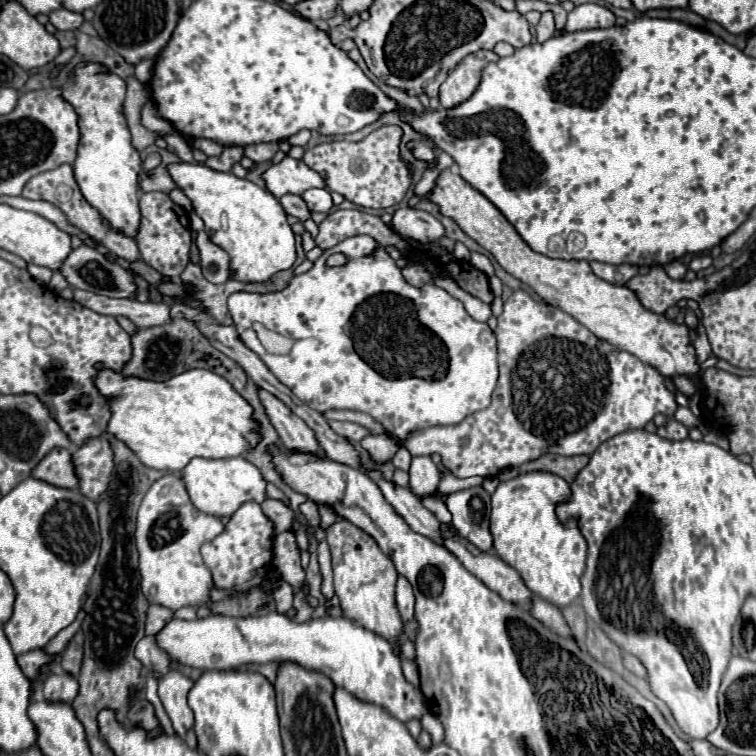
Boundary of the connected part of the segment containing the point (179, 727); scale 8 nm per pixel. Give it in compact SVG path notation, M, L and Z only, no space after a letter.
M169 671L165 677L159 679L159 699L167 715L171 717L179 737L185 737L185 733L193 727L193 711L187 705L187 693L193 685L195 681L179 671Z

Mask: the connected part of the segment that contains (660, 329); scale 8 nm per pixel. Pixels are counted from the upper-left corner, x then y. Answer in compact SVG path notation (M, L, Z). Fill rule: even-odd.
M443 169L439 173L433 189L425 197L435 203L445 217L451 217L465 235L487 249L509 275L529 285L545 303L575 317L601 341L611 343L619 351L633 353L643 363L653 365L669 377L675 377L677 373L693 377L699 371L699 365L695 363L695 351L689 345L689 329L685 325L677 325L667 321L663 315L649 313L643 309L635 293L631 293L631 289L611 285L595 277L587 261L549 259L541 253L535 253L501 215L501 211L451 169Z

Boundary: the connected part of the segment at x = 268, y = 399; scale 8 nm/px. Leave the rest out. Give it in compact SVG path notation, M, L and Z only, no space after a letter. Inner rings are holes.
M259 391L259 395L263 397L267 415L271 417L271 423L275 425L285 449L295 451L295 453L311 453L317 457L327 457L315 437L315 431L301 417L297 417L275 395L271 395L267 391Z

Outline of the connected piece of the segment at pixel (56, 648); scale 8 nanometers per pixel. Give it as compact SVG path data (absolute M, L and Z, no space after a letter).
M83 611L79 613L79 617L67 627L67 629L63 629L63 633L59 633L59 637L55 637L55 641L51 641L51 645L47 645L47 653L61 653L63 649L65 649L65 645L67 645L67 641L75 635L75 631L79 629L79 625L81 625L81 619L83 619Z

